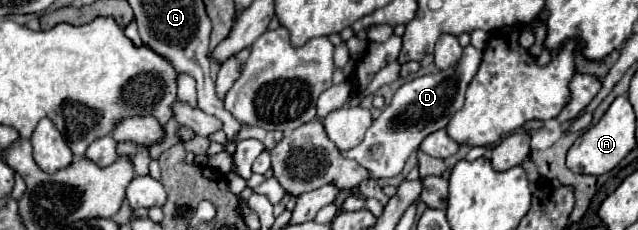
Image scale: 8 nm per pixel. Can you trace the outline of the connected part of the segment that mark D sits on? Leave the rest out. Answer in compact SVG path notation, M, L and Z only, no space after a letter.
M468 45L468 47L464 47L462 57L456 65L404 83L392 97L390 105L384 107L382 115L376 121L372 121L370 129L366 131L364 141L360 145L352 147L350 151L346 151L344 155L348 159L358 161L362 167L366 167L370 171L372 179L398 175L402 171L406 159L410 157L412 151L418 149L422 139L426 135L446 127L450 117L458 109L462 109L466 89L468 89L470 81L474 79L474 73L478 71L480 63L482 63L482 51Z

